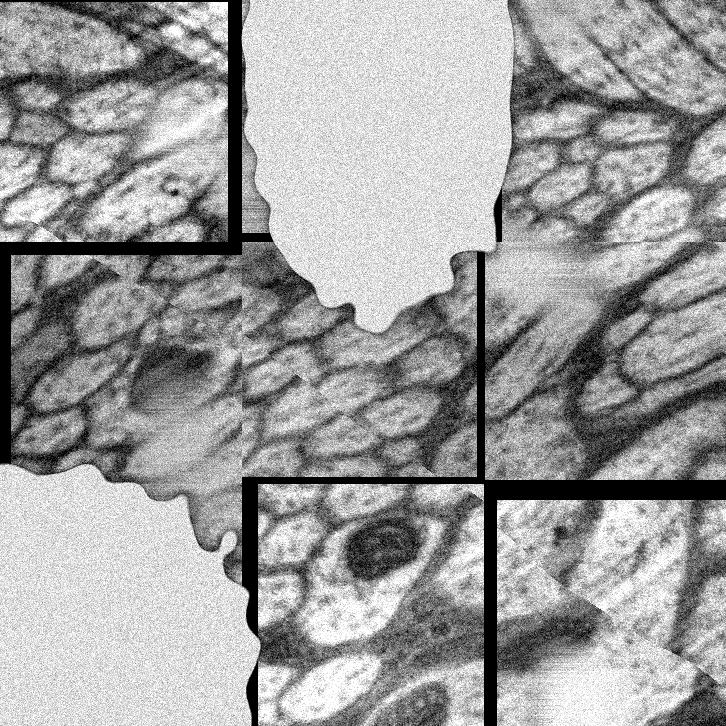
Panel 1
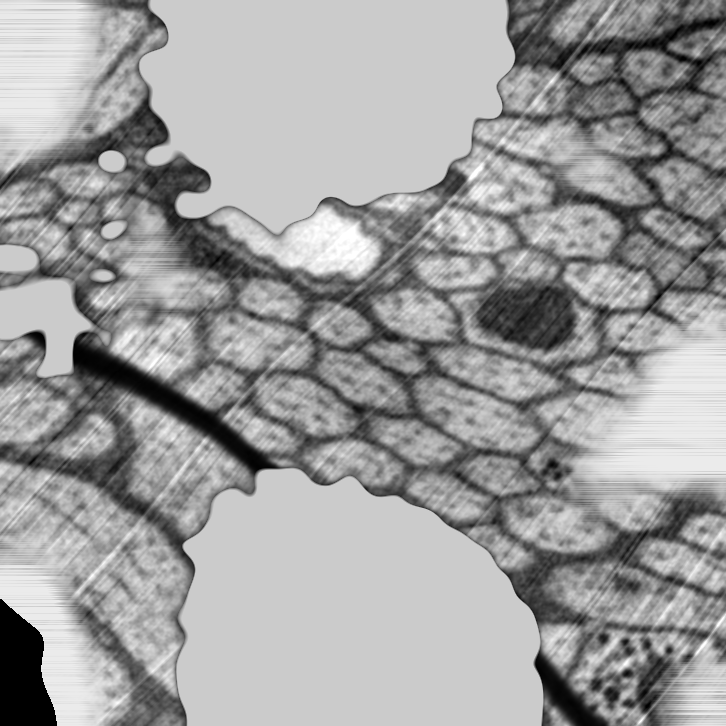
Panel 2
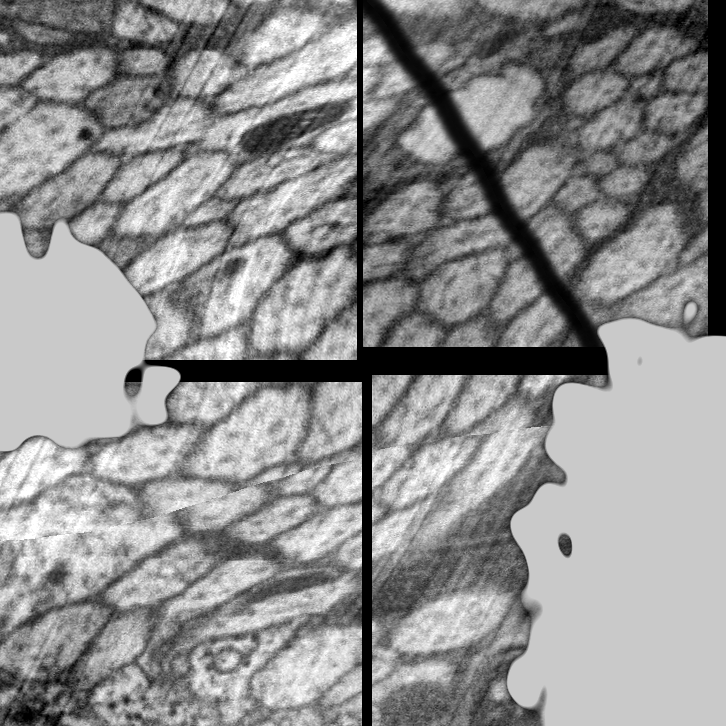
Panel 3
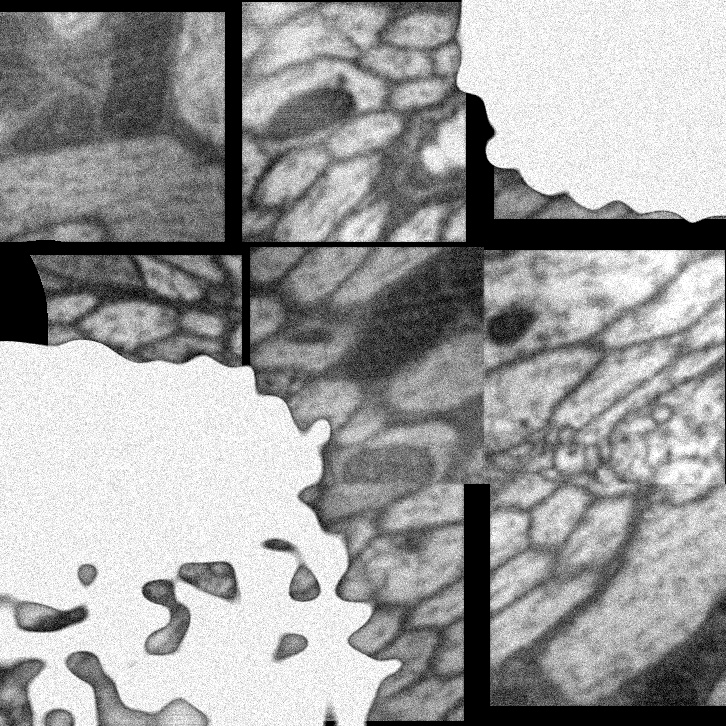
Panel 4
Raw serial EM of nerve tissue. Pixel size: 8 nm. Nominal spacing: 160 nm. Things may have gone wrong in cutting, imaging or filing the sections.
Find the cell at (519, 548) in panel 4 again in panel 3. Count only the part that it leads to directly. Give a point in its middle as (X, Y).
(455, 294)

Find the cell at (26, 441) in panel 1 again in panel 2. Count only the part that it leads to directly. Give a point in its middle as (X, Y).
(639, 334)

